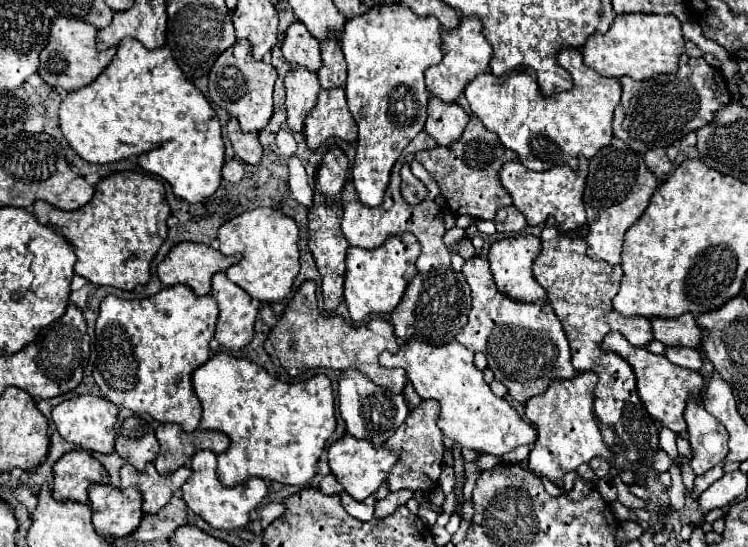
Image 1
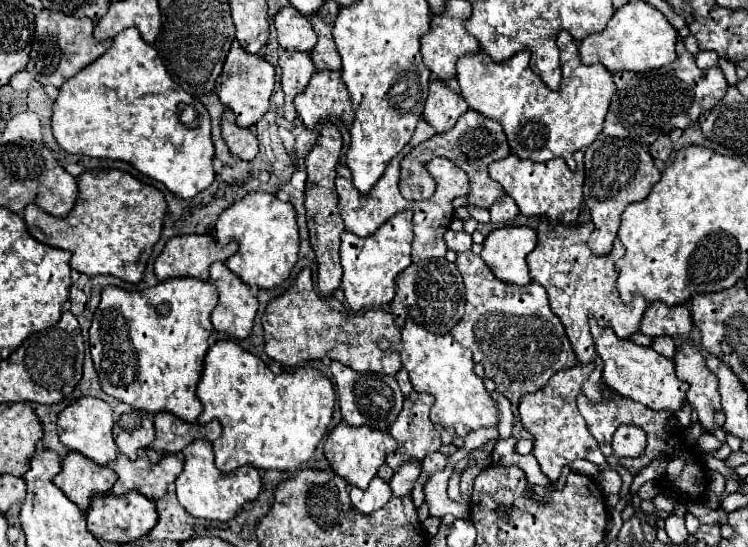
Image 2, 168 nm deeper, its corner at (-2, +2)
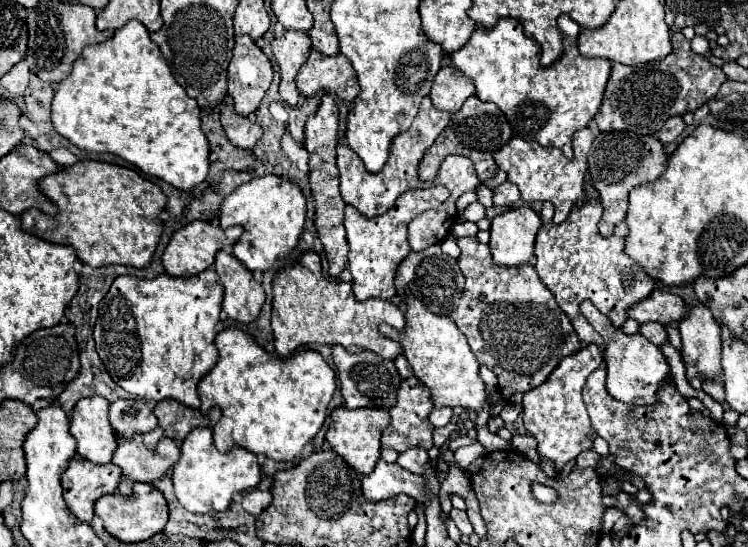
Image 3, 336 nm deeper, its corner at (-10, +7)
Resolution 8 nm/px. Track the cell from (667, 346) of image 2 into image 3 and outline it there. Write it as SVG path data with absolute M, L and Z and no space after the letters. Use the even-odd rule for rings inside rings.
M647 322L647 324L641 324L641 330L639 330L649 342L657 344L657 346L663 346L663 344L669 344L669 336L667 336L667 330L663 324L659 322Z

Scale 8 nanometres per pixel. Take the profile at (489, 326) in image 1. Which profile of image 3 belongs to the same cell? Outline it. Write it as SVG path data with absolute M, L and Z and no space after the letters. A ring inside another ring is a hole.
M461 238L457 240L461 248L459 268L465 276L463 298L459 306L451 310L451 320L459 326L459 330L467 336L473 354L479 364L485 364L499 378L499 392L511 404L521 404L523 394L541 386L549 374L559 366L559 362L567 356L573 356L581 350L581 342L567 318L567 314L557 306L551 290L539 280L535 268L531 264L505 268L493 262L489 246L481 244L477 238Z

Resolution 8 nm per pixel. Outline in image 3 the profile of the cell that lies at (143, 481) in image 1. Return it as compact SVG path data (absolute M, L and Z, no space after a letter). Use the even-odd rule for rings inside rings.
M119 438L119 446L113 454L113 464L123 470L119 492L129 496L135 482L153 484L161 476L169 474L181 456L181 448L171 438L161 438L155 450L149 450L141 438Z

